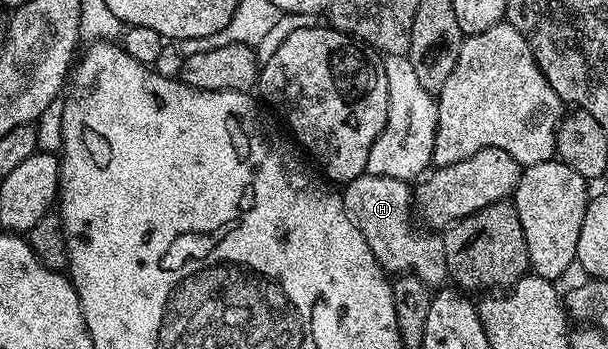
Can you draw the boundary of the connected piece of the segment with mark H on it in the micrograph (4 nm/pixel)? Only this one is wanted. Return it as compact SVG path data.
M367 171L344 186L341 202L386 274L412 275L430 287L446 284L449 268L445 242L436 232L413 226L415 193L410 182L391 179L387 175L371 175Z

